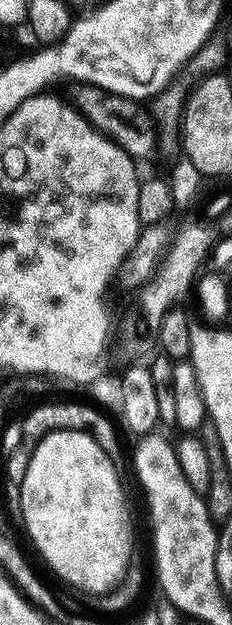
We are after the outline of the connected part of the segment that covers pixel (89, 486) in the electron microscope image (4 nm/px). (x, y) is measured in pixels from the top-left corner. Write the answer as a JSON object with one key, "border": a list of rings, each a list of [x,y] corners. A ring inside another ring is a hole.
{"border":[[[91,431],[52,432],[34,450],[22,478],[18,503],[24,528],[40,556],[65,580],[91,594],[111,592],[124,579],[132,557],[132,516],[124,501],[124,488],[116,477],[118,466],[98,446]]]}

